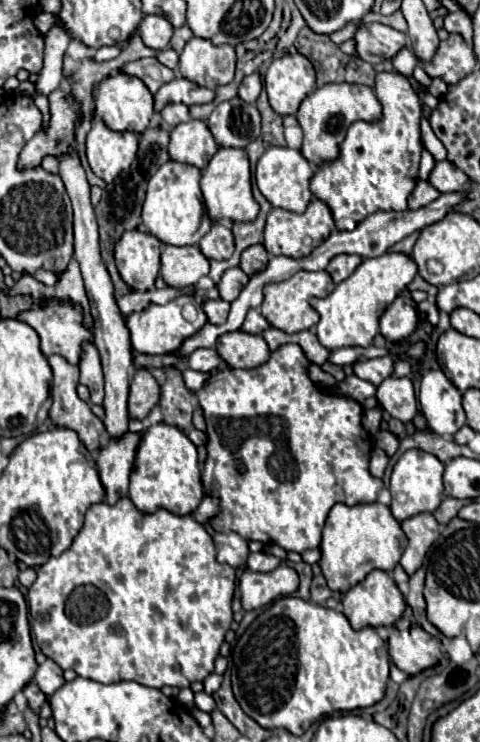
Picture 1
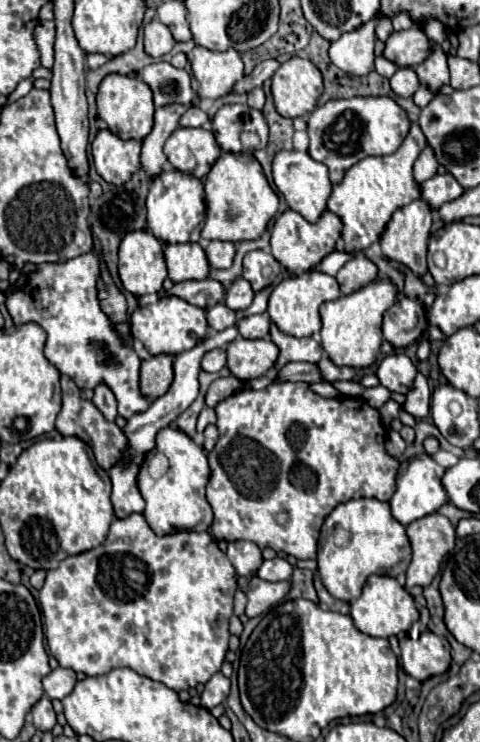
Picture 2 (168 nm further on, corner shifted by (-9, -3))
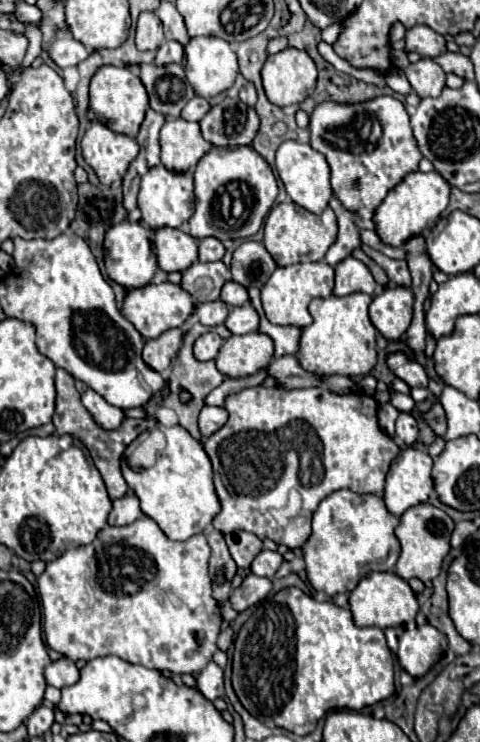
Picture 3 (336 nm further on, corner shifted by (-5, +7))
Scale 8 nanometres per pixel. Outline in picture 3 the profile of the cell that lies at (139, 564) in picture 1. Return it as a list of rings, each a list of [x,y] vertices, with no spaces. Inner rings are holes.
[[[141,517],[137,521],[133,521],[131,525],[125,527],[105,527],[97,533],[97,539],[85,547],[75,547],[65,551],[61,557],[57,557],[55,561],[47,563],[45,573],[38,577],[38,595],[43,608],[43,629],[45,629],[45,639],[49,643],[51,649],[63,653],[67,659],[77,661],[77,659],[93,659],[93,657],[105,657],[105,655],[117,655],[129,663],[139,663],[145,665],[149,669],[159,669],[159,671],[171,671],[171,673],[199,673],[213,657],[213,653],[217,651],[217,635],[221,631],[221,617],[219,617],[219,607],[217,601],[213,601],[211,597],[211,581],[209,581],[209,573],[207,573],[207,561],[209,561],[209,543],[205,541],[205,535],[193,535],[187,541],[171,541],[161,529],[159,525],[149,519],[149,517]]]

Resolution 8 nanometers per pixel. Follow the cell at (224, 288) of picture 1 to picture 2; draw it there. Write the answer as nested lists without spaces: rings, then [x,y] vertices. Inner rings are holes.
[[[237,277],[233,281],[233,285],[225,291],[225,305],[233,311],[239,311],[239,309],[245,309],[249,307],[249,303],[253,301],[253,289],[249,285],[249,281],[245,281],[243,277]]]

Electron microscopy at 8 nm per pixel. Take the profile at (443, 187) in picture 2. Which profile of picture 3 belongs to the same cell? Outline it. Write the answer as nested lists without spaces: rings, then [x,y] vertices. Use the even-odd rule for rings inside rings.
[[[437,171],[409,173],[401,179],[401,183],[397,183],[387,193],[383,203],[375,209],[373,213],[375,231],[385,245],[403,247],[411,237],[423,235],[429,229],[429,223],[437,223],[447,205],[449,205],[449,183]]]

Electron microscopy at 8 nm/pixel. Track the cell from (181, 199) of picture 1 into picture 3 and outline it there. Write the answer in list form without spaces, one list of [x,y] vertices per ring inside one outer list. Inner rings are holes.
[[[157,165],[141,177],[139,185],[139,209],[143,213],[143,221],[157,227],[179,227],[181,223],[189,221],[193,215],[193,175],[191,173],[175,173],[165,169],[163,165]]]

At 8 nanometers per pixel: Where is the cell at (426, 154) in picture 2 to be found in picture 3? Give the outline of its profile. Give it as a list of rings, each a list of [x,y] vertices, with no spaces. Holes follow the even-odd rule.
[[[389,95],[361,105],[333,105],[333,101],[325,101],[315,107],[309,131],[311,147],[323,153],[331,167],[335,197],[355,215],[361,229],[373,229],[373,209],[407,173],[417,171],[423,159],[403,103]]]

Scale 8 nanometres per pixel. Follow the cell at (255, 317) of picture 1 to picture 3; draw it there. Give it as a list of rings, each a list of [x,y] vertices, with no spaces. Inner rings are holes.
[[[245,303],[241,307],[233,307],[229,311],[227,321],[225,321],[225,327],[233,335],[245,335],[245,333],[257,331],[257,325],[259,325],[259,315],[251,303]]]

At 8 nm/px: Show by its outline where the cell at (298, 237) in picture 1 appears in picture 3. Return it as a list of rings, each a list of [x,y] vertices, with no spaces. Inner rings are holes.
[[[285,201],[271,209],[271,213],[265,219],[263,233],[265,233],[263,245],[279,267],[287,267],[293,263],[303,263],[303,261],[321,261],[327,249],[337,239],[337,219],[331,207],[327,207],[321,215],[315,215],[295,205],[293,201]]]

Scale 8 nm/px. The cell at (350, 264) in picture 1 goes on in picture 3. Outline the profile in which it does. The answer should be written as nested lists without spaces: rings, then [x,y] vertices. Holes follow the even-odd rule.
[[[347,257],[345,261],[341,261],[335,267],[333,295],[345,297],[351,293],[367,293],[373,297],[375,289],[377,289],[377,283],[375,283],[373,275],[369,273],[369,269],[361,261]]]

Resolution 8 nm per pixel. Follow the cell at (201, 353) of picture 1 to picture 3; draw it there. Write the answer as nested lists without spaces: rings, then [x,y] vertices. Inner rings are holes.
[[[205,333],[201,335],[195,345],[193,345],[193,353],[197,361],[211,361],[217,357],[219,347],[223,345],[223,339],[217,333]]]

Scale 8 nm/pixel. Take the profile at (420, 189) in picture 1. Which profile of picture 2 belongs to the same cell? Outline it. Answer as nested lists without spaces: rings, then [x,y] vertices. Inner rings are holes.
[[[417,199],[401,209],[397,209],[393,213],[393,219],[387,223],[383,235],[381,235],[381,249],[383,255],[409,267],[413,273],[423,275],[427,271],[427,239],[429,239],[429,229],[433,223],[433,209],[429,207],[429,203],[425,203],[423,199]]]

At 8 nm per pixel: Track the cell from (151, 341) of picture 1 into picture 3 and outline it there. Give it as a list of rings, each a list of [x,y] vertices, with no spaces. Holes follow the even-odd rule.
[[[165,281],[159,285],[149,283],[141,289],[129,289],[125,295],[121,313],[135,325],[135,329],[145,339],[155,339],[171,327],[181,327],[189,319],[189,315],[193,313],[193,307],[195,307],[195,301],[193,301],[193,297],[189,297],[189,293],[185,293],[183,287]]]

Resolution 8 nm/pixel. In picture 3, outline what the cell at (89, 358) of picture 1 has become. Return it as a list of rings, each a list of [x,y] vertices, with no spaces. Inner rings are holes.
[[[87,389],[83,393],[83,405],[93,415],[95,423],[107,431],[119,429],[119,425],[125,419],[125,413],[113,405],[109,405],[99,393],[93,393],[93,389]]]

